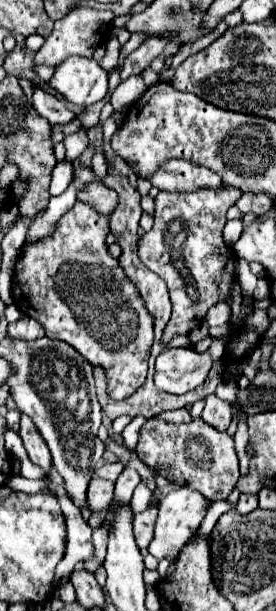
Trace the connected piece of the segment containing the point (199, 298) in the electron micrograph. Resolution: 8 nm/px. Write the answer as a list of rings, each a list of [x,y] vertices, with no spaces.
[[[222,188],[222,192],[196,192],[196,194],[170,194],[160,192],[156,196],[156,210],[154,210],[154,226],[150,232],[144,232],[138,244],[138,256],[146,268],[150,268],[154,274],[158,274],[170,290],[172,300],[172,318],[162,334],[162,344],[168,346],[168,342],[174,336],[190,334],[194,328],[198,328],[204,322],[204,316],[212,304],[218,300],[226,300],[236,278],[234,278],[234,266],[232,266],[232,248],[222,240],[222,228],[226,224],[226,210],[236,204],[236,200],[242,196],[238,188]]]

